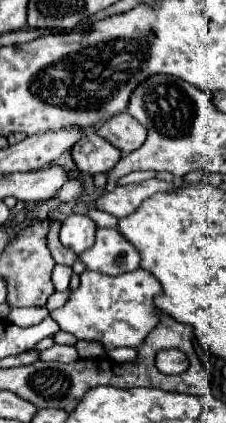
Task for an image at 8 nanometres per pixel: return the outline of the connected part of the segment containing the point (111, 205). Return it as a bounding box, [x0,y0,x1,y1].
[95,178,177,218]

